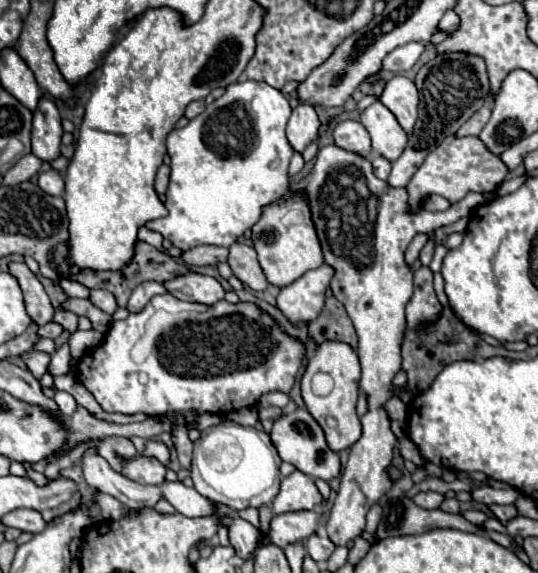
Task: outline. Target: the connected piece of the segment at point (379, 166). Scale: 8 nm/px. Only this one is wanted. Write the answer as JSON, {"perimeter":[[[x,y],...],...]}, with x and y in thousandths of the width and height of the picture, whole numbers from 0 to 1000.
{"perimeter":[[[688,269],[688,283],[691,283],[691,290],[695,290],[695,304],[699,304],[706,314],[717,314],[721,304],[725,304],[725,293],[729,293],[725,279],[717,279],[717,276],[706,272],[706,269]]]}

